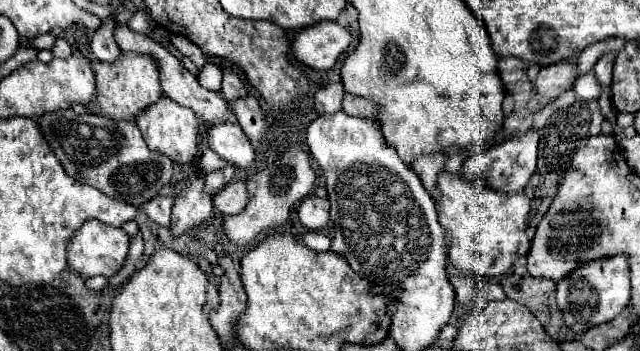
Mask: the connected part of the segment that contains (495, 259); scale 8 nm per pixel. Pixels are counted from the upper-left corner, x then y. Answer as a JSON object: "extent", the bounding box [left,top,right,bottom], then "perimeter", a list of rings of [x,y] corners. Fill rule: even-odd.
{"extent":[438,171,530,277],"perimeter":[[[442,171],[438,175],[438,205],[440,223],[448,231],[450,251],[448,259],[460,271],[470,271],[480,277],[504,275],[518,255],[526,255],[530,239],[526,237],[526,223],[530,213],[530,199],[524,191],[514,195],[502,195],[502,191],[488,191],[478,183],[468,183],[460,173]]]}

